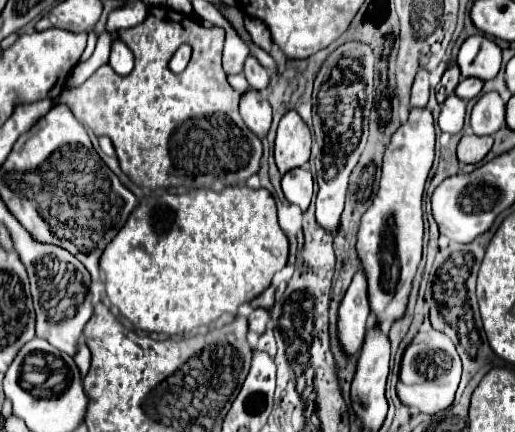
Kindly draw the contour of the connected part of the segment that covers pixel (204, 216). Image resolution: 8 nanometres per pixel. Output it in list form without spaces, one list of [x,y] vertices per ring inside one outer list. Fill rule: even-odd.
[[[225,187],[223,191],[197,189],[197,191],[191,191],[191,193],[183,193],[183,195],[169,195],[169,193],[163,193],[159,197],[155,197],[153,193],[147,195],[139,203],[139,207],[131,213],[131,217],[127,219],[125,227],[107,245],[107,249],[101,255],[101,263],[99,265],[101,265],[101,273],[103,273],[103,281],[105,281],[105,289],[107,289],[109,301],[121,311],[123,317],[127,317],[131,321],[131,325],[135,329],[149,331],[149,333],[165,333],[165,335],[187,335],[187,333],[193,333],[195,329],[199,329],[201,325],[211,325],[223,313],[237,315],[237,309],[243,303],[251,303],[255,297],[259,297],[271,285],[273,275],[287,265],[287,259],[289,259],[289,239],[283,233],[283,229],[279,227],[277,207],[275,207],[275,199],[271,197],[271,193],[267,189]]]

